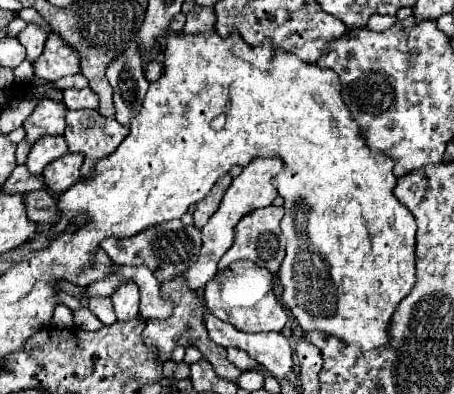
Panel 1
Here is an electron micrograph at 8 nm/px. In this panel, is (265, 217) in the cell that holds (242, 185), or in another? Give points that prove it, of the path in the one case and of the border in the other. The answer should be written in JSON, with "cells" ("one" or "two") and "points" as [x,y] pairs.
{"cells":"two","points":[[218,270],[221,258],[233,245],[235,228],[241,221],[241,218],[244,218],[249,212],[253,212],[253,210],[272,205]]}

